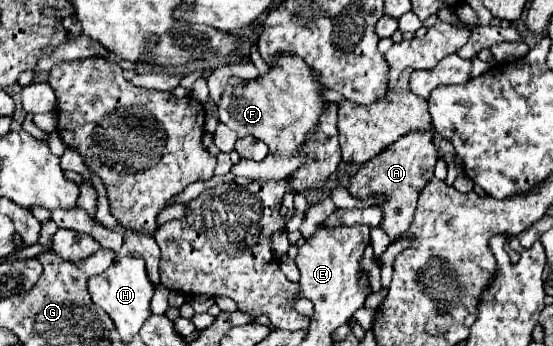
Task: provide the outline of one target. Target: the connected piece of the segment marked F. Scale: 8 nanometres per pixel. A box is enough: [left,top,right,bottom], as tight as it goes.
[219,54,327,156]

